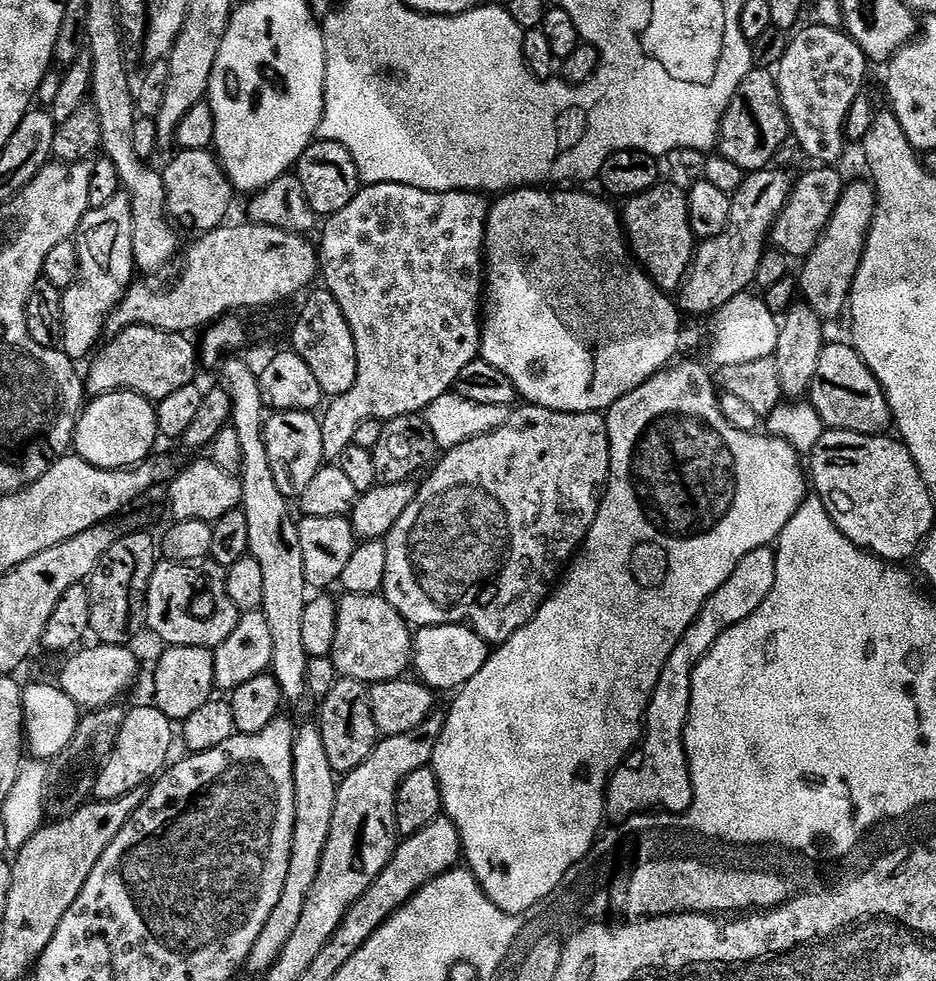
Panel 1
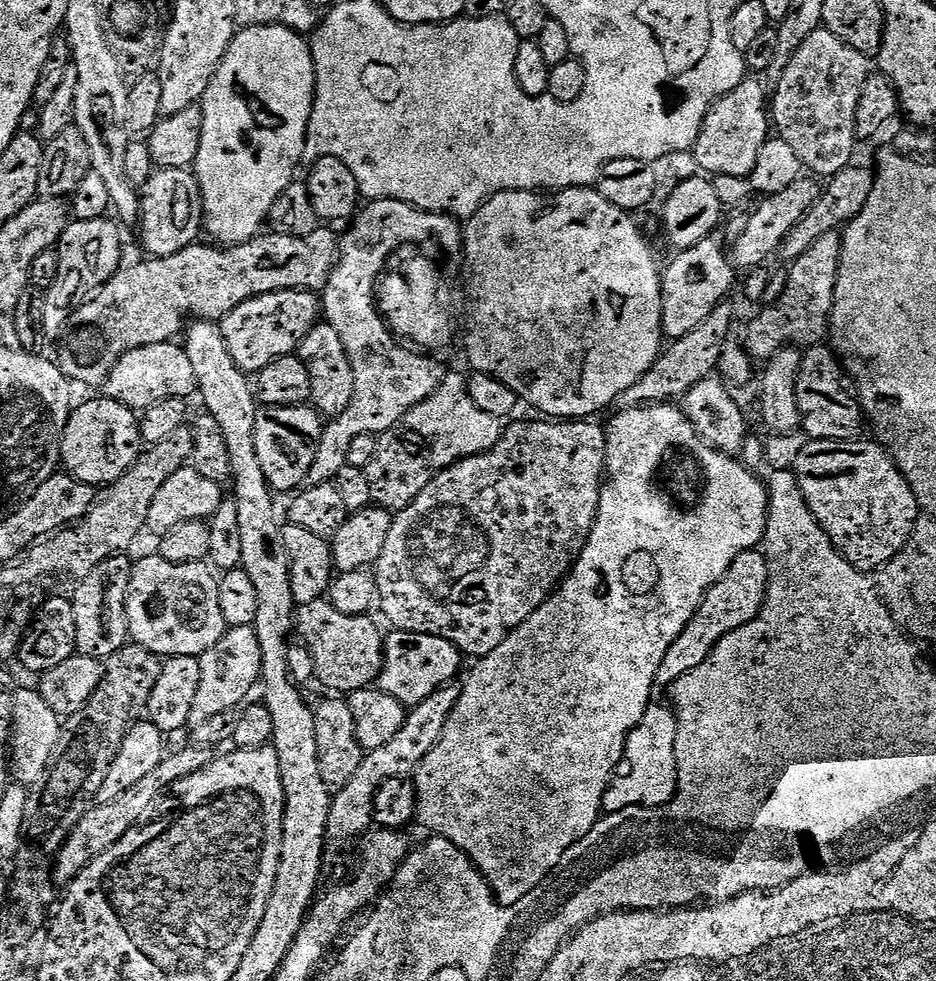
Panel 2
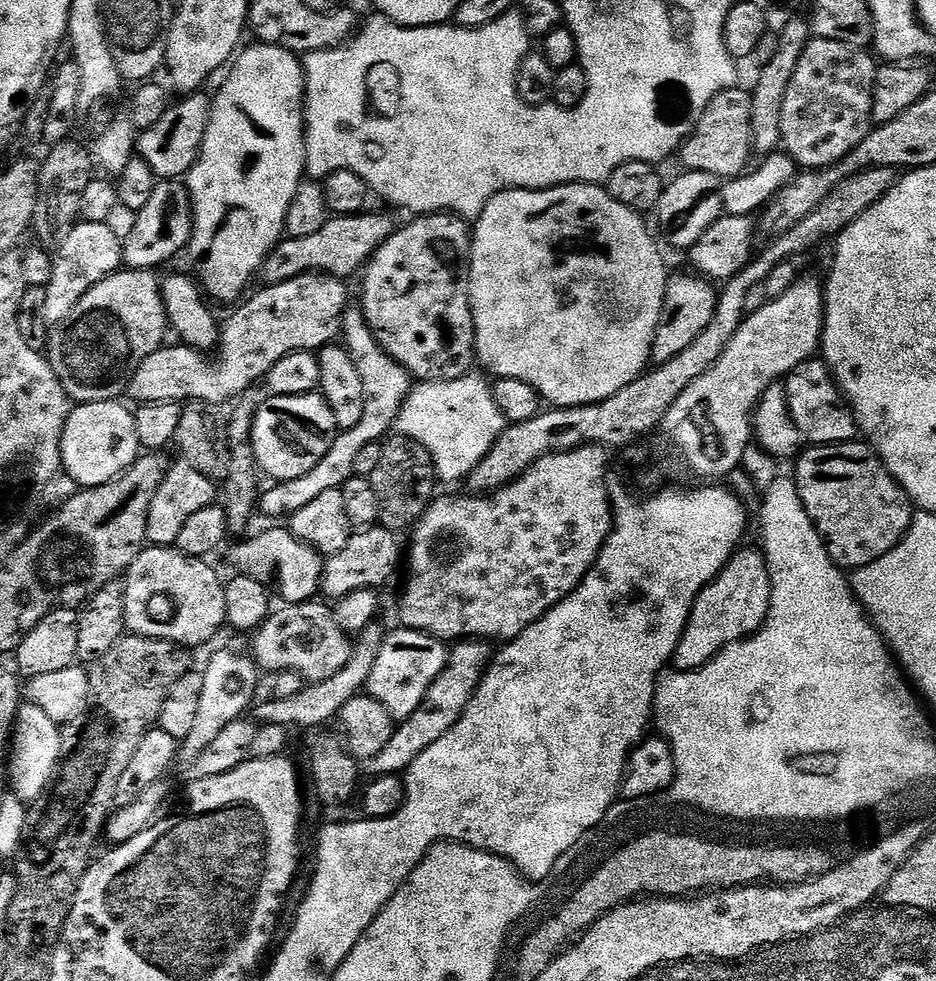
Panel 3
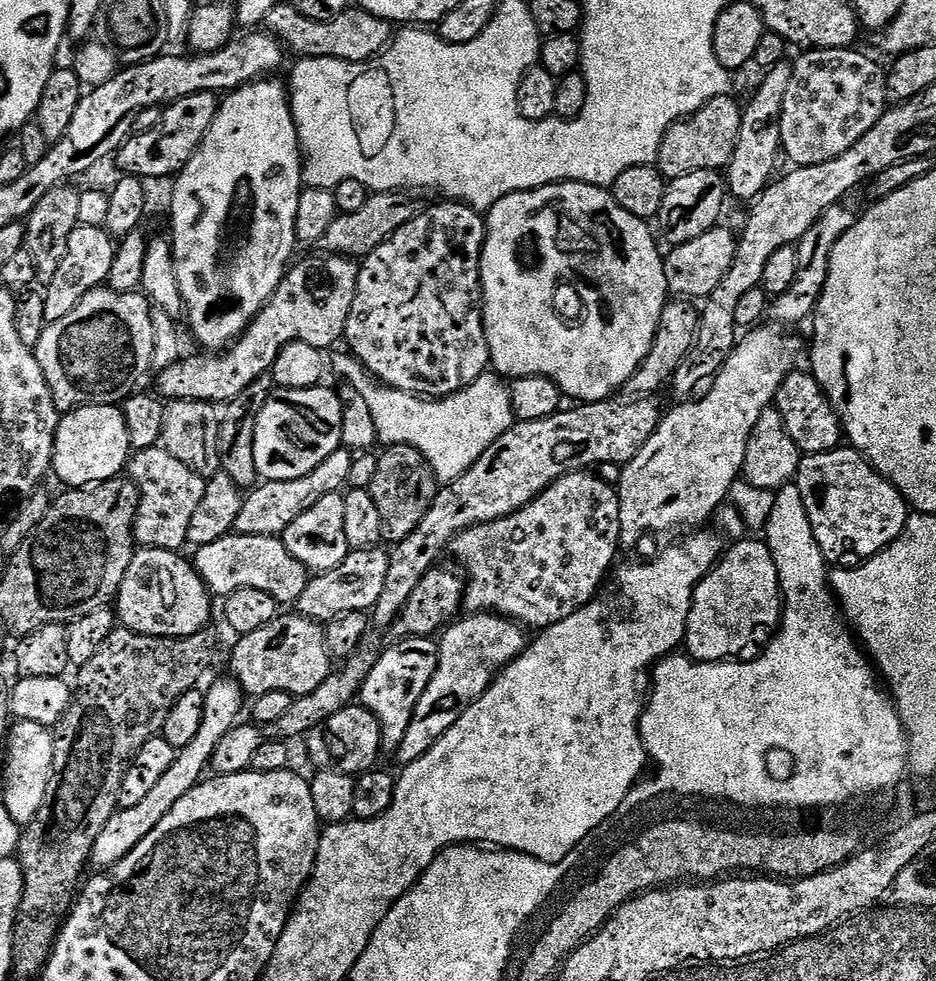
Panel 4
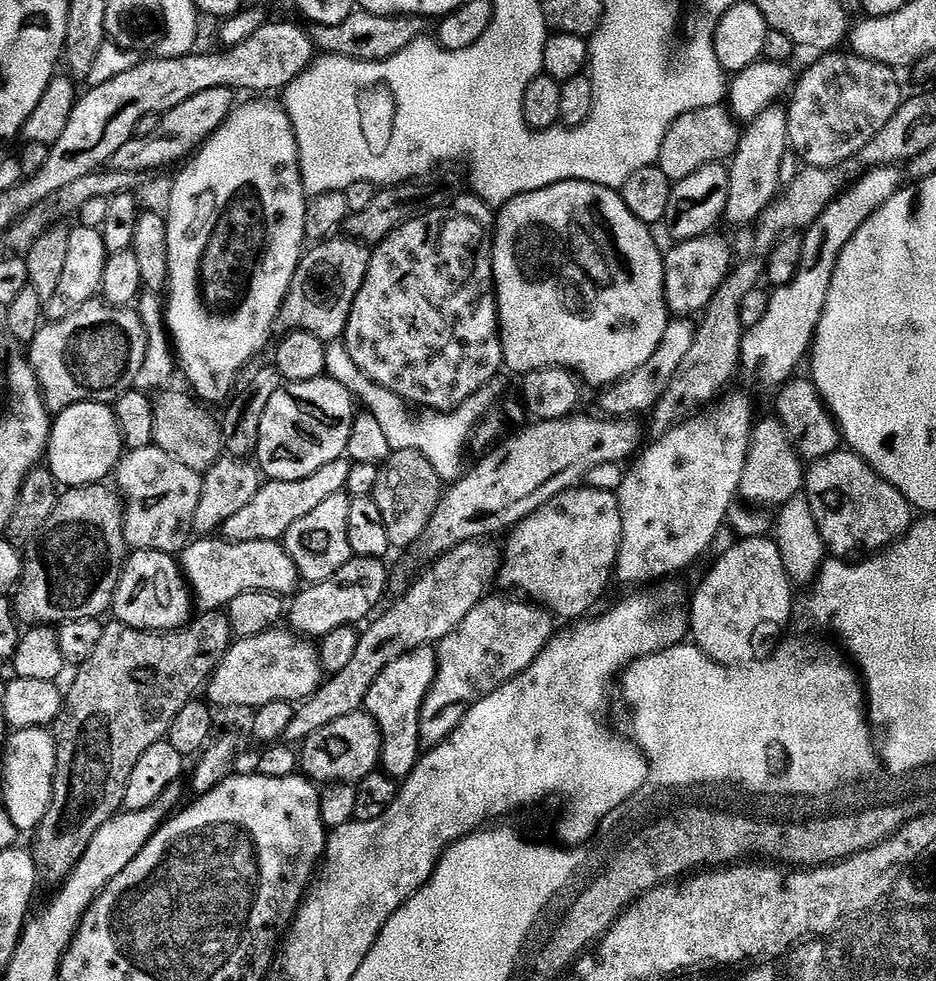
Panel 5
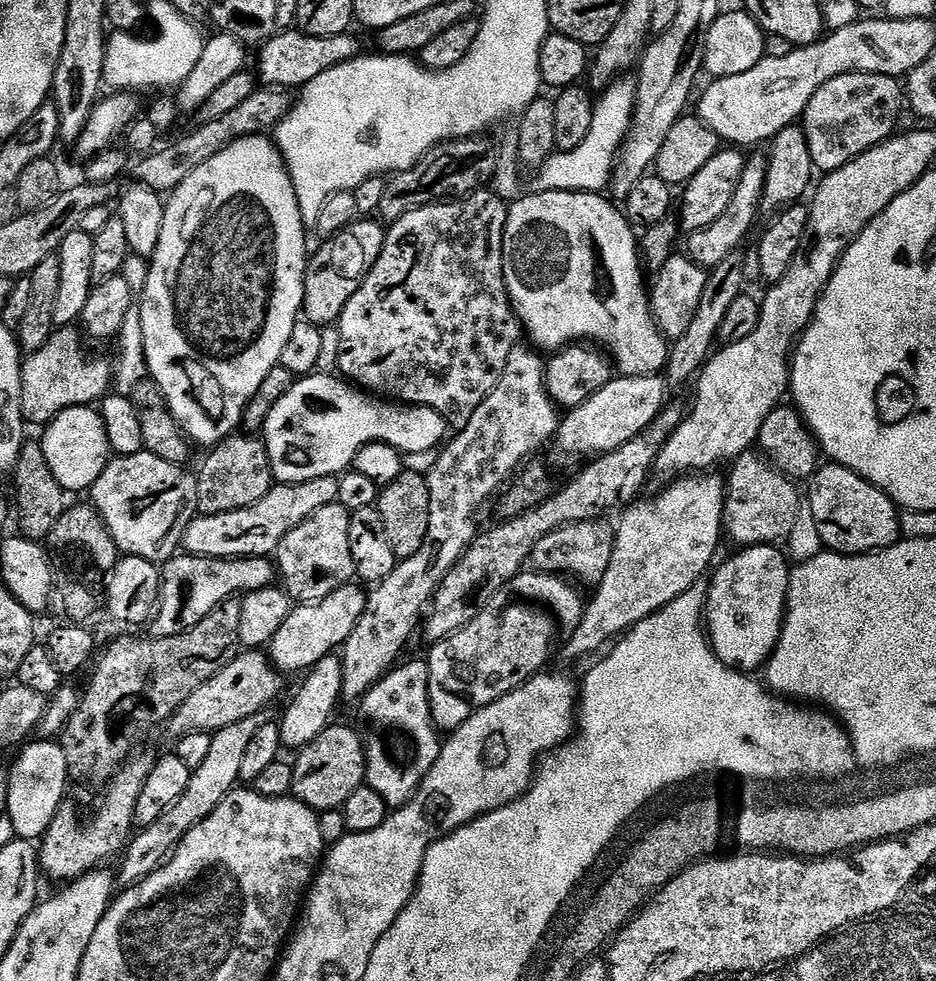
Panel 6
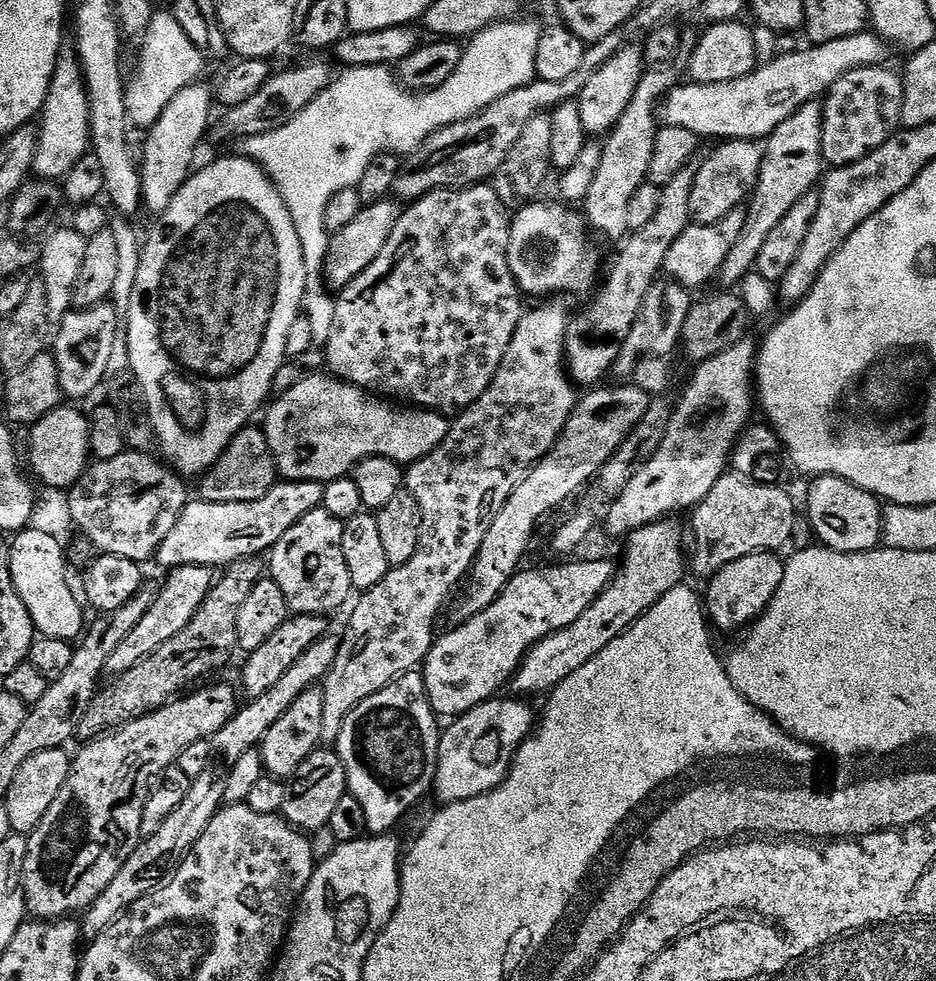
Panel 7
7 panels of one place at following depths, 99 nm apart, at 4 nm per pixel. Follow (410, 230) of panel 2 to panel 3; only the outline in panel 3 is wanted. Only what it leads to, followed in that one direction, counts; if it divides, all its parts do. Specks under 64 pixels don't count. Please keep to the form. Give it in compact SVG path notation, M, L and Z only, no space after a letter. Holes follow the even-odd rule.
M349 307L344 313L342 344L348 349L350 358L354 358L354 366L362 378L362 395L366 397L366 410L362 412L358 426L337 435L326 458L322 458L322 462L318 462L318 466L314 466L310 474L302 474L302 478L293 480L281 480L273 483L273 488L263 489L258 508L261 513L273 516L276 519L273 521L283 521L280 520L283 516L284 519L292 517L298 510L302 510L302 506L314 502L314 498L320 497L321 494L326 494L326 490L343 488L344 483L354 475L354 461L358 459L358 453L366 446L381 443L393 431L399 412L414 387L414 377L397 360L390 358L386 350L382 350L359 307Z

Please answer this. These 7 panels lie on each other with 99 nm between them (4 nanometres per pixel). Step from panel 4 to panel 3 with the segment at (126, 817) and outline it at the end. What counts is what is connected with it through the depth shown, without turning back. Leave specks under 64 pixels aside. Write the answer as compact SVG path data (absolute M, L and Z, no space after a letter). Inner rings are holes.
M224 648L221 652L214 653L208 668L203 669L202 699L198 705L194 727L179 745L178 756L181 761L187 762L198 758L198 754L202 754L202 750L206 750L206 746L210 746L210 742L214 742L214 738L220 731L226 730L226 726L230 726L230 722L241 719L248 707L248 711L253 707L254 701L257 699L256 672L258 673L258 665L247 651L244 652L239 652L236 648Z

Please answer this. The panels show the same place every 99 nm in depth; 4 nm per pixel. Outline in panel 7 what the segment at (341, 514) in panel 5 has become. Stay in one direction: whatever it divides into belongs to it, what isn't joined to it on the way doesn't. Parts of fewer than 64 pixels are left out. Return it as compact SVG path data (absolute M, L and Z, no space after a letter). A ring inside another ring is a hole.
M321 506L306 514L306 518L302 518L294 526L290 526L290 530L286 530L286 534L282 534L279 542L270 549L271 579L276 581L276 585L288 600L289 609L295 615L327 617L328 612L338 611L348 599L349 601L353 599L354 589L350 578L350 566L346 566L344 553L344 526L345 521L334 518L334 514L330 514Z

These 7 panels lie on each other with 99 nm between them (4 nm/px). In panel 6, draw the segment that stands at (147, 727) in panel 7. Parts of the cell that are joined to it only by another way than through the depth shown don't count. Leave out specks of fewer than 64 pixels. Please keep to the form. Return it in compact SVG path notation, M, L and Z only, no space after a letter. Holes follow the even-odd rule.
M241 651L222 670L218 670L214 678L202 682L202 686L198 686L198 690L182 702L182 706L178 706L170 721L173 737L179 738L191 732L217 732L234 722L242 722L242 718L263 713L267 704L279 698L284 688L283 679L285 677L280 669L272 665L271 659L263 651ZM133 755L112 777L104 801L97 806L92 821L85 828L75 806L71 802L61 804L54 822L50 822L46 834L38 844L40 870L47 879L49 876L52 880L60 880L59 882L71 882L88 872L97 871L103 865L100 864L103 860L116 855L119 857L125 851L134 832L134 806L138 806L138 794L142 794L142 786L154 763L153 757L140 755Z

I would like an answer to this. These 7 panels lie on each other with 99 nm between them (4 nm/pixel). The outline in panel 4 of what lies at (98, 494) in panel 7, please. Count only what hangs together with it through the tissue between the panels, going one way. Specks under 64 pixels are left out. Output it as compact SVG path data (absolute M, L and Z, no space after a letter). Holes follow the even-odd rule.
M163 446L139 449L129 459L127 475L140 488L134 540L140 548L161 548L175 552L188 544L190 518L204 497L206 480L190 466L182 466Z

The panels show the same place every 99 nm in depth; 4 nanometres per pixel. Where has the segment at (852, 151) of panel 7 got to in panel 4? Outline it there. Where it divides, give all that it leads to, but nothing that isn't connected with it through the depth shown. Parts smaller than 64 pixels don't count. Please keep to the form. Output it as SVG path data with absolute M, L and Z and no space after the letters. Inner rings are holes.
M813 48L801 51L792 64L790 87L786 90L786 106L782 106L782 152L789 156L795 167L818 166L838 158L862 138L862 134L874 130L890 107L888 74L879 68L864 52L851 48Z

